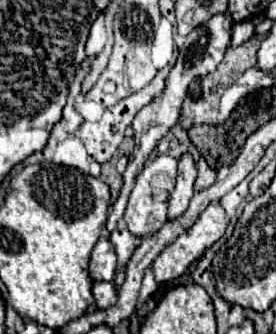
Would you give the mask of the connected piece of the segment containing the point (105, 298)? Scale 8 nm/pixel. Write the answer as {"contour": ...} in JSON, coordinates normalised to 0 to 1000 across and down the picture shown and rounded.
{"contour":[[[344,841],[337,883],[359,925],[388,925],[424,907],[424,859],[409,841]]]}

